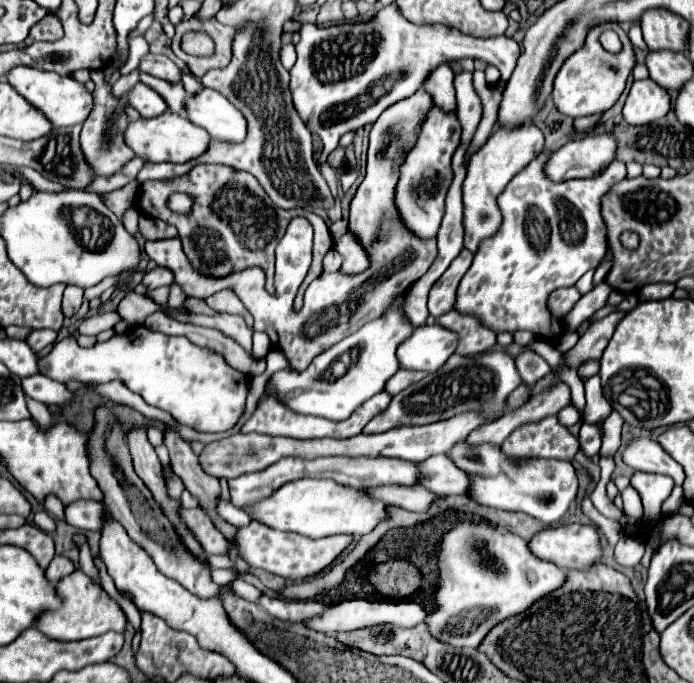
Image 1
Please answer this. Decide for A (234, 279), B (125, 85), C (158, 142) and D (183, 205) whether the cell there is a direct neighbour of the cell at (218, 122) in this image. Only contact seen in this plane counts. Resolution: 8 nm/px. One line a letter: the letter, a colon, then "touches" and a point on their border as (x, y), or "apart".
A: apart
B: apart
C: touches (199, 126)
D: apart

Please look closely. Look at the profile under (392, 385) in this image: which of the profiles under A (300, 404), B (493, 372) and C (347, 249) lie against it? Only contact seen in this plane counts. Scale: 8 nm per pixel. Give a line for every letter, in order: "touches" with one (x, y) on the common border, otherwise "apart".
A: touches (388, 379)
B: touches (410, 385)
C: apart

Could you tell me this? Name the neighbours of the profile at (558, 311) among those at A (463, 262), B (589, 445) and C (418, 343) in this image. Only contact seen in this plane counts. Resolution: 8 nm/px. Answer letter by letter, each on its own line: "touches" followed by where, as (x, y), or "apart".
A: apart
B: apart
C: apart

